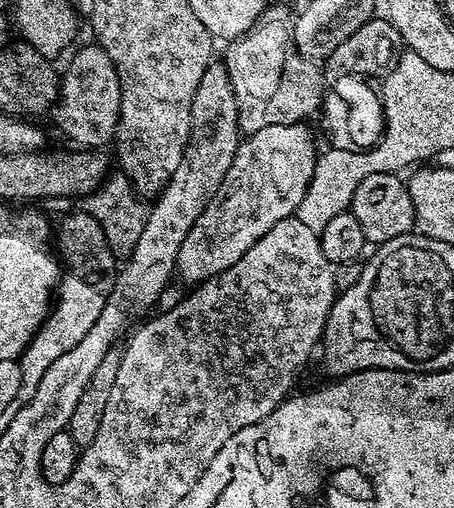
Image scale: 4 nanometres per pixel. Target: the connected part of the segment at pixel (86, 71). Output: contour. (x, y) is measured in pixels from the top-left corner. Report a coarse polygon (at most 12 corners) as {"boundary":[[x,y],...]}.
{"boundary":[[100,47],[59,81],[57,125],[77,147],[114,136],[121,81]]}

